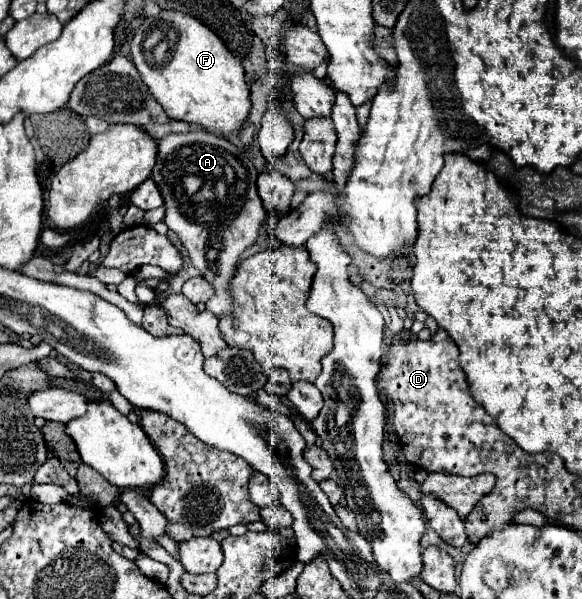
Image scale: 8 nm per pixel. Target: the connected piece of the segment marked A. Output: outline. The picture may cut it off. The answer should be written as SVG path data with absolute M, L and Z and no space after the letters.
M204 130L168 134L158 140L158 160L152 170L152 180L160 188L166 204L164 222L182 240L192 266L214 288L206 310L214 316L232 312L230 282L236 276L236 264L244 250L256 242L268 220L256 188L258 172L252 160L228 138L212 136Z

